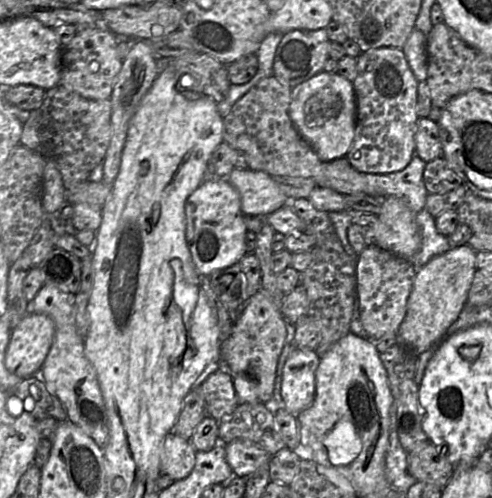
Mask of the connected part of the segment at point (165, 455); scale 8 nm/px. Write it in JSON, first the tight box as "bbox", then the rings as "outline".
{"bbox":[160,432,195,481],"outline":[[[170,432],[163,442],[160,475],[166,474],[174,481],[186,478],[195,466],[195,454],[190,440]]]}

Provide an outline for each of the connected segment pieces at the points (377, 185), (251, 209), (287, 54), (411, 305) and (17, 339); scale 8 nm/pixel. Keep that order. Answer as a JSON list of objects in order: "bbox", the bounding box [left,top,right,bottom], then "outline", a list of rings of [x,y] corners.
[{"bbox":[363,154,428,213],"outline":[[[415,154],[403,170],[386,174],[363,173],[370,186],[370,194],[367,195],[395,196],[403,200],[414,213],[420,212],[425,208],[428,195],[423,177],[426,163]]]},{"bbox":[226,168,291,216],"outline":[[[234,168],[226,178],[240,194],[243,214],[264,216],[291,202],[264,171]]]},{"bbox":[273,29,329,89],"outline":[[[325,29],[292,30],[283,35],[276,49],[273,72],[290,89],[323,71],[329,59]]]},{"bbox":[397,244,476,354],"outline":[[[469,244],[453,246],[416,269],[406,315],[397,333],[399,342],[416,354],[432,348],[435,344],[440,345],[441,338],[467,304],[476,270],[476,251]]]},{"bbox":[5,313,55,378],"outline":[[[26,313],[11,330],[5,351],[5,367],[20,378],[39,375],[54,335],[55,326],[50,317]]]}]

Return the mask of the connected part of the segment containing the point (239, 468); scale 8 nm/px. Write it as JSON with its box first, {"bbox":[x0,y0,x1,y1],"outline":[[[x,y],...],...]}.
{"bbox":[225,439,271,477],"outline":[[[235,439],[225,445],[226,461],[238,477],[249,477],[263,464],[268,463],[271,455],[260,445],[247,439]]]}

